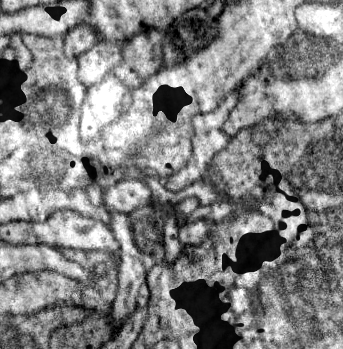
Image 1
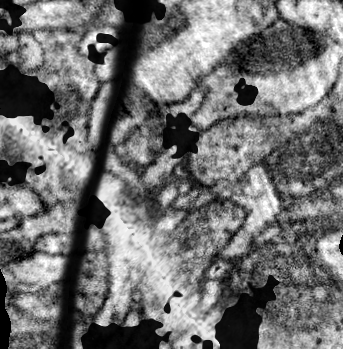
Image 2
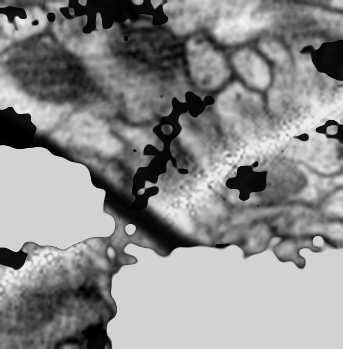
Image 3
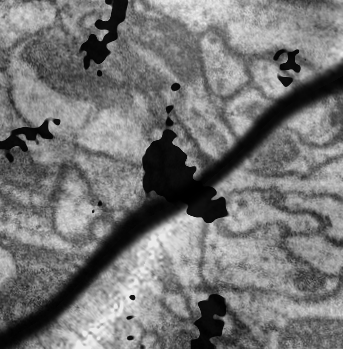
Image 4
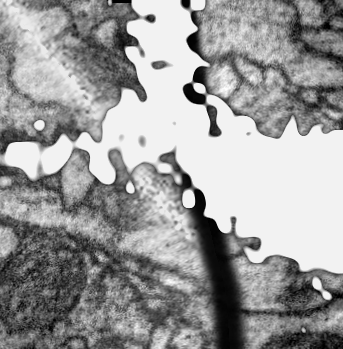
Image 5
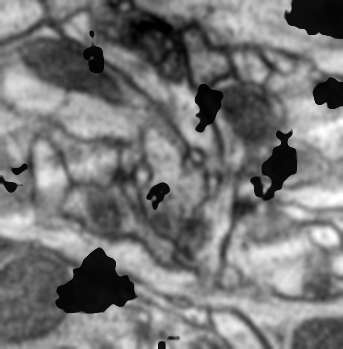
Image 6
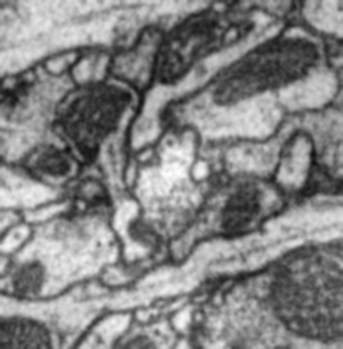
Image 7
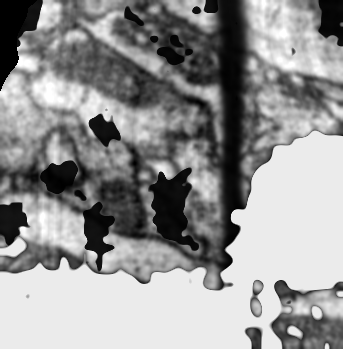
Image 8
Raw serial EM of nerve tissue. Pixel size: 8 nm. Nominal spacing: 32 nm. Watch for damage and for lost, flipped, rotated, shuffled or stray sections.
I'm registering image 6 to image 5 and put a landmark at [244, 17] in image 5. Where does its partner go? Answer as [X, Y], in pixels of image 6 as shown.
[264, 5]

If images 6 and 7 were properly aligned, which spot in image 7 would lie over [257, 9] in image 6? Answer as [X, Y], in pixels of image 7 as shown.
[85, 9]

